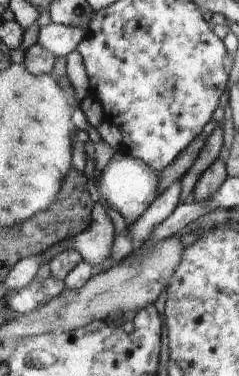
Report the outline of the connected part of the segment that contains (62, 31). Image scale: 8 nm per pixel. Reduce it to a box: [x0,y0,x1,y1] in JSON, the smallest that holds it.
[38,22,90,58]

